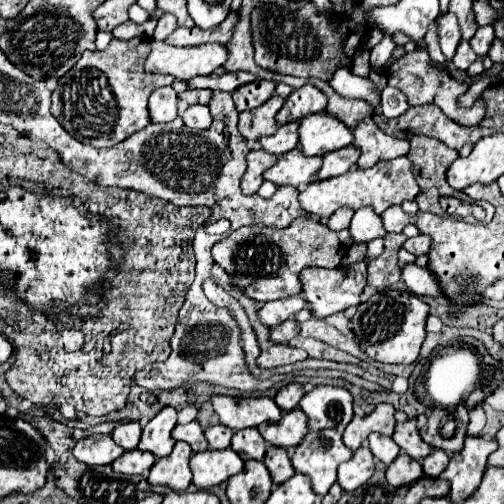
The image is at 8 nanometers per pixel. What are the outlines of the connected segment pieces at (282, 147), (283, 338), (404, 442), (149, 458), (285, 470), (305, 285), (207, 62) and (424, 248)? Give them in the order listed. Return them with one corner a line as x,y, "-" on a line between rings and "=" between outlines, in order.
298,122
280,126
272,136
264,136
260,142
266,152
276,154
276,156
294,150
298,146
=
286,320
284,324
270,330
270,340
274,344
288,344
298,336
298,332
300,332
300,324
294,320
=
408,420
408,422
396,424
392,440
400,446
402,452
406,452
414,460
422,460
422,458
426,458
430,454
430,446
418,434
416,420
=
132,450
132,452
124,452
120,456
120,460
116,460
112,464
112,470
126,474
126,476
132,476
132,474
142,474
144,470
150,470
154,462
156,462
156,458
150,452
=
270,446
270,448
266,450
264,464
266,464
266,468
268,468
268,472
270,472
270,478
272,478
272,482
274,482
276,486
294,476
294,468
292,468
290,458
288,458
288,452
286,452
284,448
272,448
272,446
=
358,262
348,268
306,268
300,272
300,282
302,282
302,296
308,302
308,310
316,318
326,318
336,312
346,310
348,306
358,306
360,304
360,294
366,286
367,263
=
150,40
150,54
144,64
144,72
170,74
176,80
188,82
194,76
208,76
218,70
228,58
222,44
204,44
192,48
168,46
164,42
=
418,234
416,238
408,238
404,242
404,248
408,252
412,252
414,256
420,256
420,254
426,254
430,250
430,244
432,244
432,240
426,234

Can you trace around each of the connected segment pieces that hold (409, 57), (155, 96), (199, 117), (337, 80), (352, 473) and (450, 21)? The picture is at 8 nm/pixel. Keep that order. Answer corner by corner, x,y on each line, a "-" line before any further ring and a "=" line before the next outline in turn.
416,48
414,52
408,52
402,60
392,64
388,68
388,86
394,86
402,90
408,96
410,106
422,106
422,104
436,104
448,118
458,122
460,126
478,126
480,120
484,118
486,104
482,98
476,98
476,102
470,108
464,108
458,104
458,98
468,92
468,86
456,82
448,70
442,64
436,64
430,60
428,52
422,48
=
172,86
156,88
150,94
150,104
148,104
150,120
152,122
172,122
178,116
176,102
178,102
178,96
=
200,104
188,106
182,114
182,120
192,130
206,130
212,124
212,116
210,116
208,106
200,106
=
338,68
334,72
336,76
332,76
330,86
344,98
350,100
368,100
372,106
380,104
380,90
374,86
374,82
370,78
360,78
356,74
352,74
352,70
348,68
=
360,446
348,462
342,462
338,466
338,484
344,492
354,492
372,478
374,466
376,462
370,448
=
452,12
438,16
438,34
440,34
440,46
442,46
442,54
446,56
446,60
452,60
456,54
456,48
460,44
460,26
456,16
452,16

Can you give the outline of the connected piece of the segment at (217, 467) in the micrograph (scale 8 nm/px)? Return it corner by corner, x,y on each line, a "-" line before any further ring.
206,450
196,452
190,458
190,470
192,470
192,484
196,488
212,488
222,482
226,482
236,472
242,472
242,458
232,450

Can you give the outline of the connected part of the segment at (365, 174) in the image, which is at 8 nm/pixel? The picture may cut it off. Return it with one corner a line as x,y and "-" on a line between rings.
402,156
378,162
368,170
352,168
348,174
342,174
338,178
328,178
324,182
312,182
312,184
308,184
308,188
304,192
298,194
298,200
300,200
302,210
306,210
308,214
320,216
320,220
326,220
330,214
334,214
342,206
348,206
354,210
372,206
376,210
376,214
380,216
388,206
402,204
406,198
414,200
418,192
420,192
420,188
412,174
412,162
408,160
408,156

